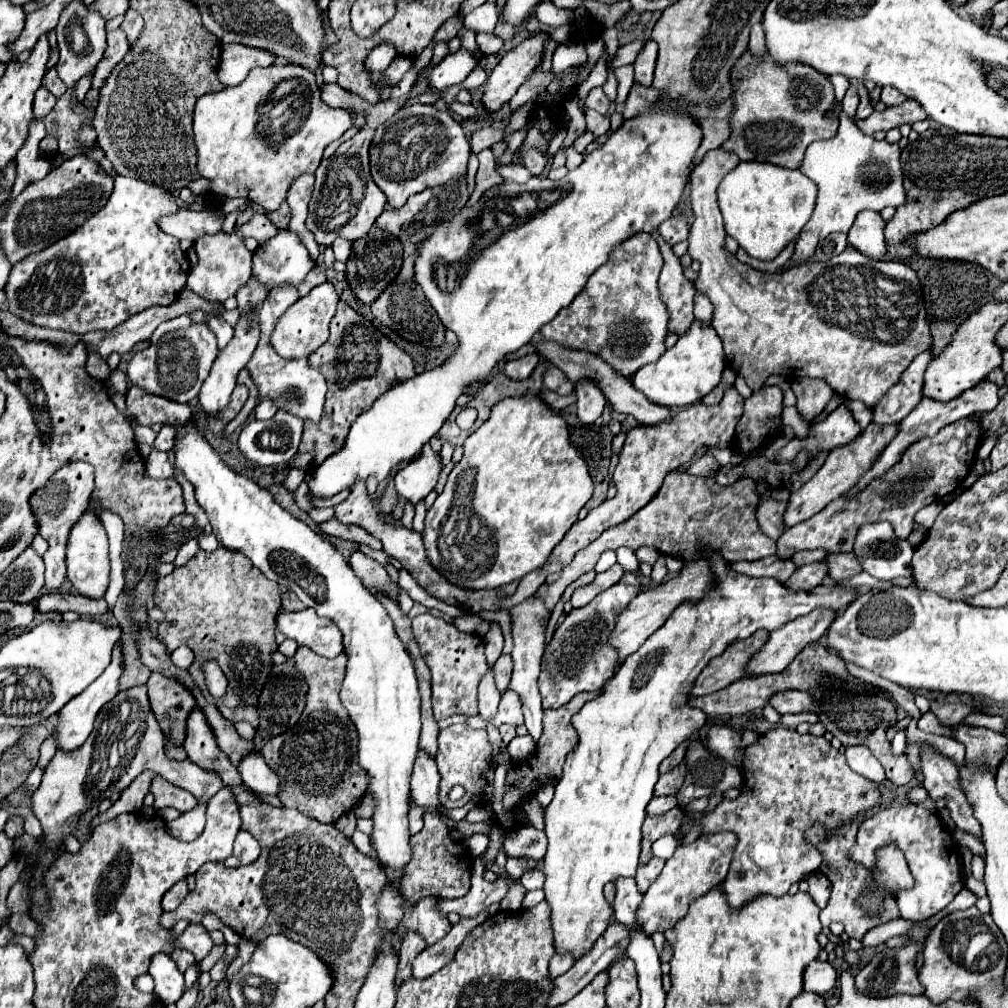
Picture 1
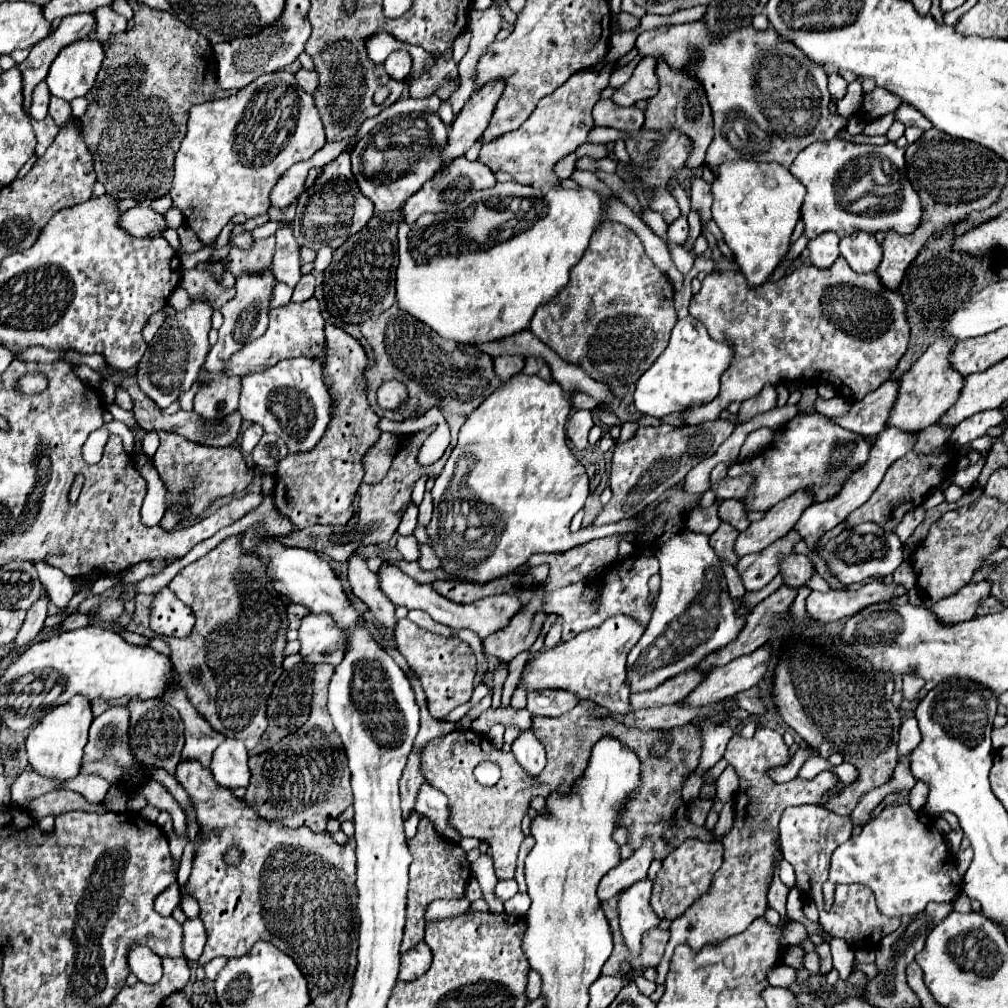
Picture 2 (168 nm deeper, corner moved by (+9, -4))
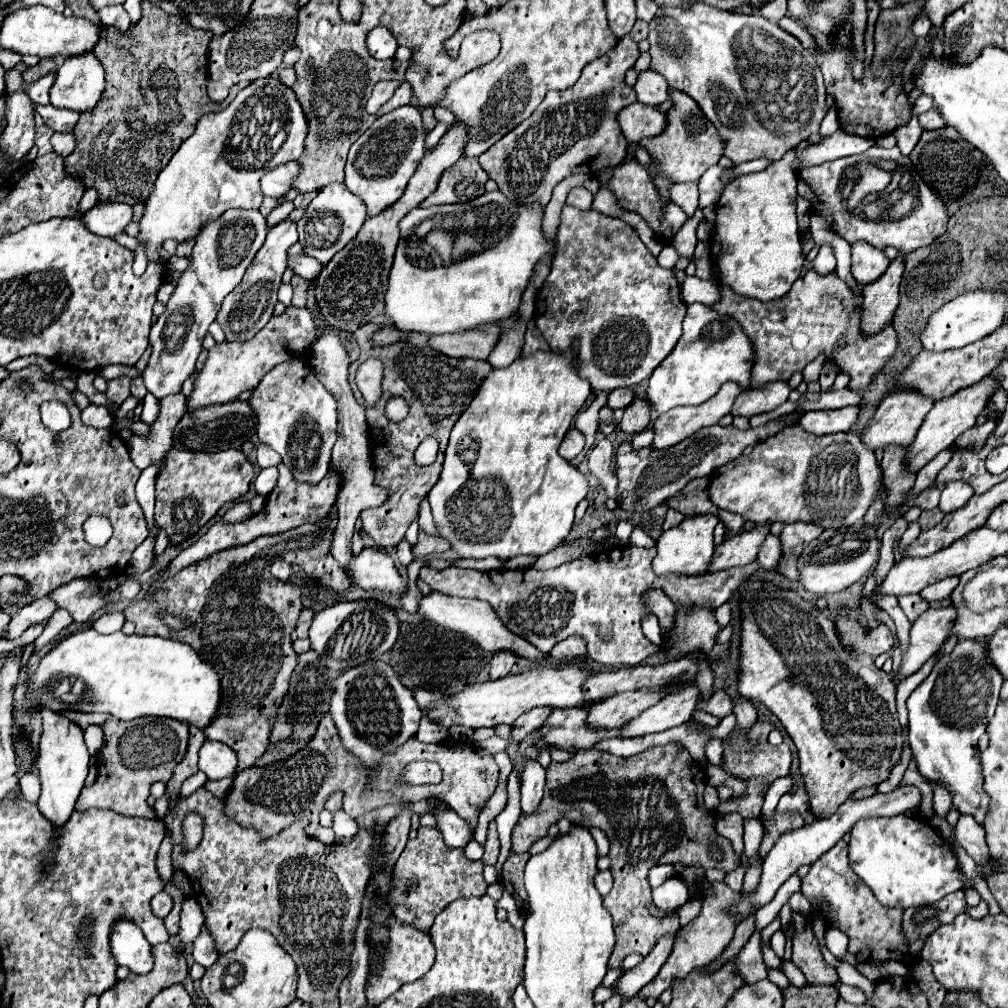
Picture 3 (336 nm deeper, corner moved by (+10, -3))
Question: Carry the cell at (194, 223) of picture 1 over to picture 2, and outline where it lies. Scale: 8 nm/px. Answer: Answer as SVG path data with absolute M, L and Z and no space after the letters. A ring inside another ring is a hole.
M137 205L121 213L119 227L131 233L133 237L147 237L151 231L161 233L165 229L165 219L147 205Z

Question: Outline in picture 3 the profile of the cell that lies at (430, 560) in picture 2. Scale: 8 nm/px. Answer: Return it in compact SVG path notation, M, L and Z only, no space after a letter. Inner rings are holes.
M614 546L610 550L602 550L598 554L582 556L572 562L564 562L558 568L538 572L534 568L528 570L460 570L460 568L422 568L420 578L442 594L450 596L470 596L478 600L486 600L494 606L502 622L518 636L526 638L540 652L548 654L550 648L568 638L582 636L586 640L588 656L602 666L634 666L650 654L658 652L656 646L646 638L640 626L644 604L640 596L646 588L662 588L674 602L678 604L714 604L718 608L724 604L742 582L752 578L760 564L752 562L746 566L736 566L720 572L712 572L706 576L656 576L652 569L652 560L656 556L656 548L636 548Z

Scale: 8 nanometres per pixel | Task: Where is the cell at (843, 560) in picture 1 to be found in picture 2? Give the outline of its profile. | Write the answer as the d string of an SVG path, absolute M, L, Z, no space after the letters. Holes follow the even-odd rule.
M791 553L787 557L781 557L779 573L783 575L783 583L799 589L807 583L807 579L813 575L813 565L805 555Z

